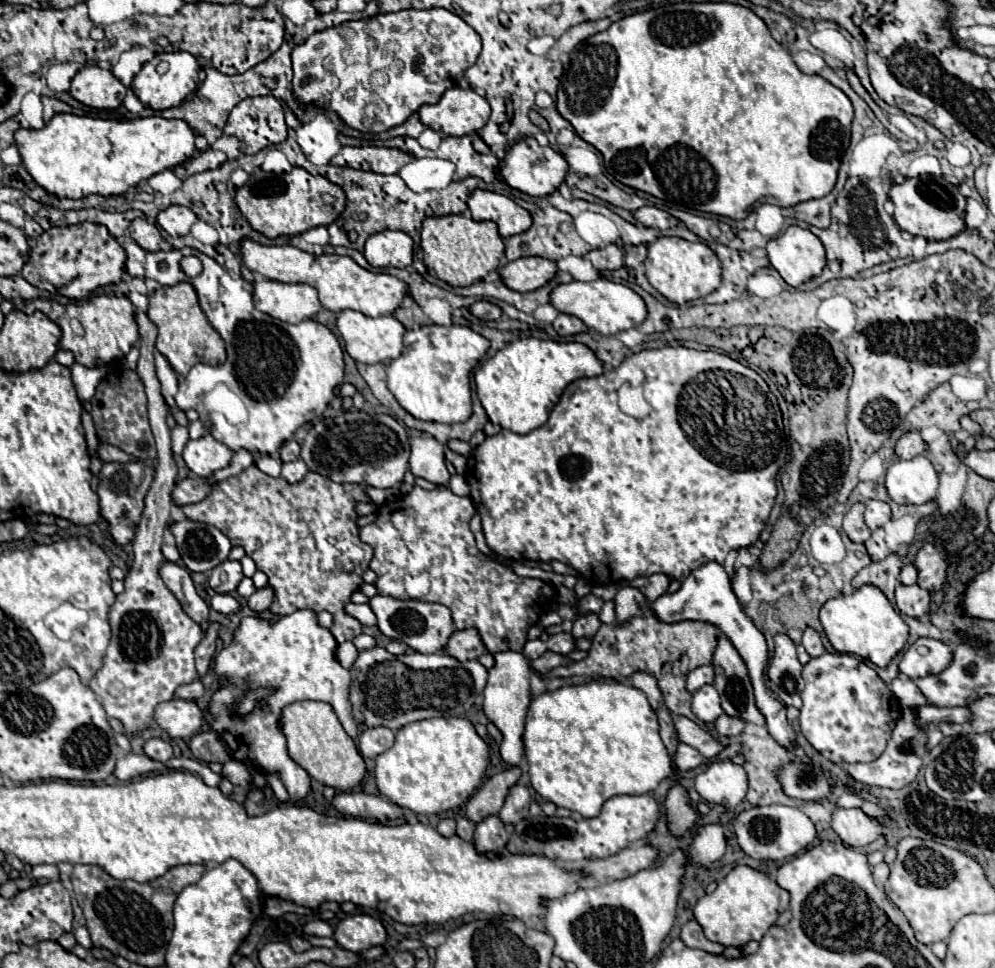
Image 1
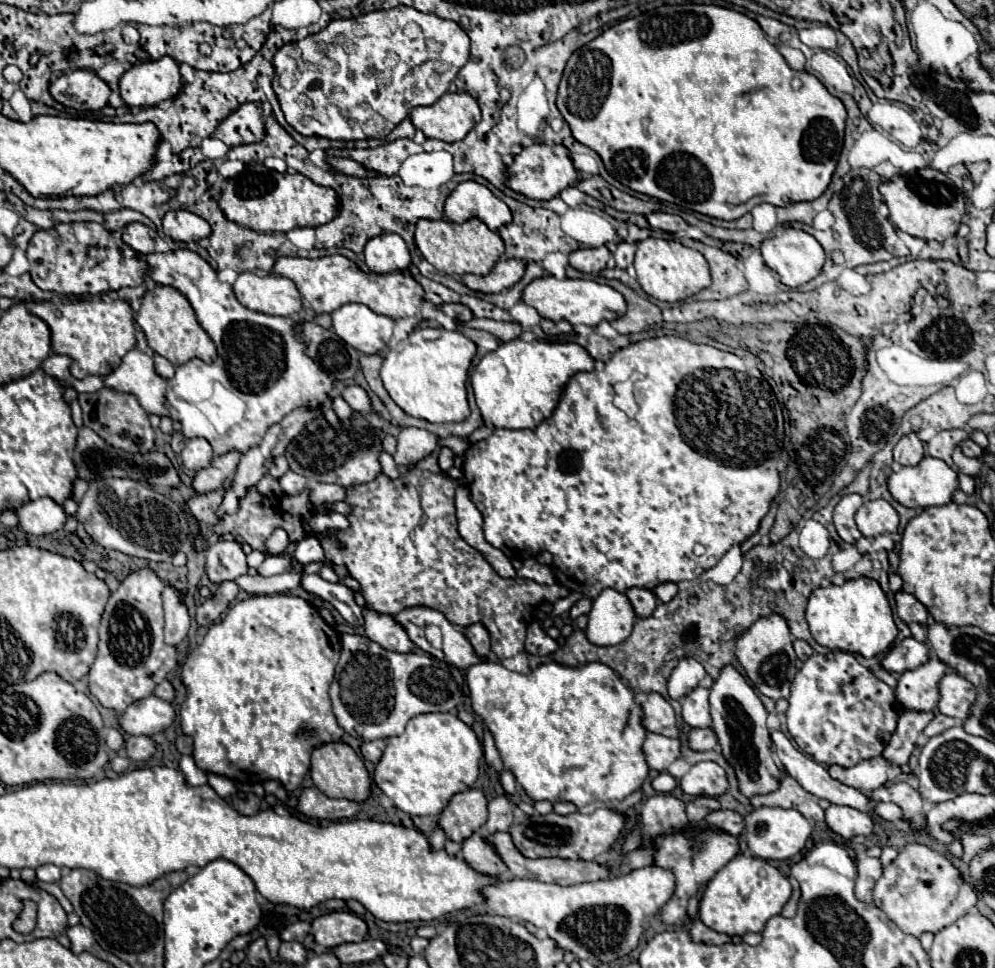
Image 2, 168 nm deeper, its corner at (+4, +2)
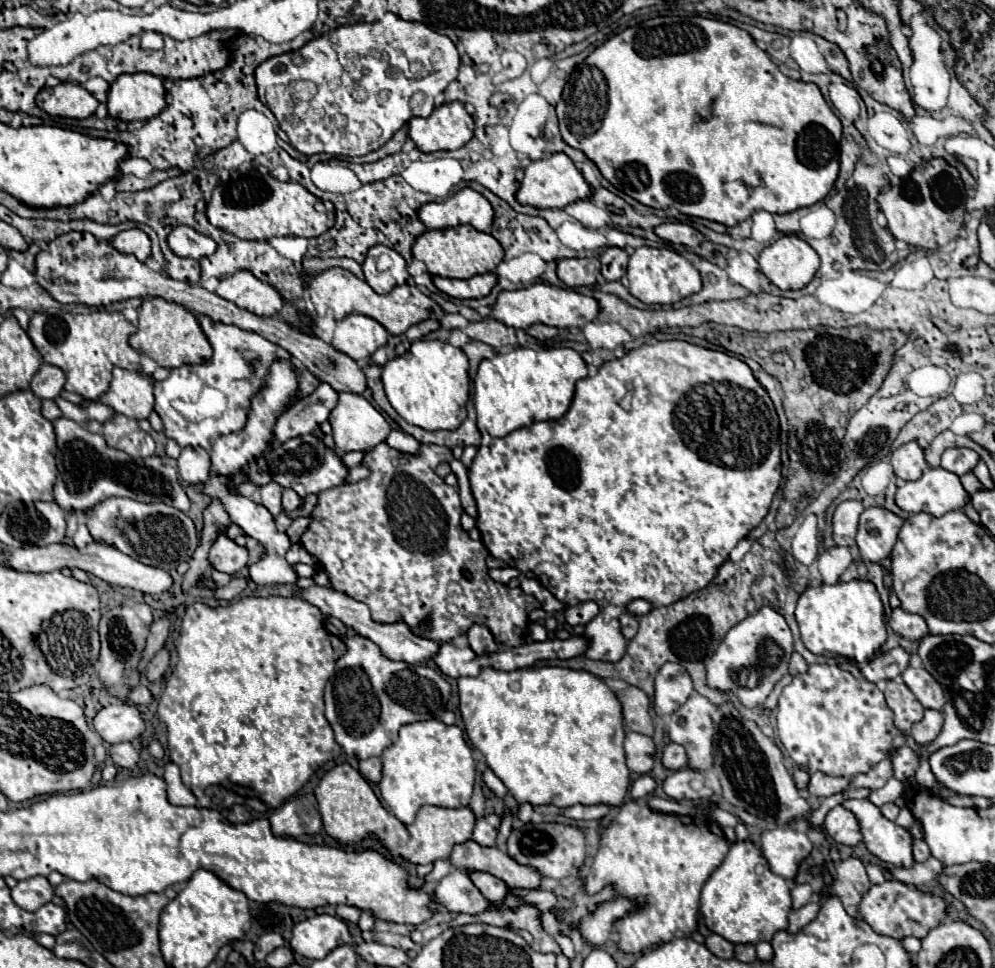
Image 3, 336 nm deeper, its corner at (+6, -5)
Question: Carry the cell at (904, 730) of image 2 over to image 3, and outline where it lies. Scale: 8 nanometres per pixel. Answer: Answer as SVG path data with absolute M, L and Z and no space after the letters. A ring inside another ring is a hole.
M887 756L885 760L881 760L877 766L873 766L867 774L857 774L849 780L849 784L853 788L869 788L869 790L877 790L881 786L885 786L885 782L893 776L891 770L891 758Z

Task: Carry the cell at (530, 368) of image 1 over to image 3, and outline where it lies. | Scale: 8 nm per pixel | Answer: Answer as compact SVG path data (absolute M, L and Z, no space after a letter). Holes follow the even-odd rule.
M513 348L493 360L483 360L473 382L477 426L491 436L507 436L539 420L557 420L569 410L575 382L585 376L587 364L571 348Z

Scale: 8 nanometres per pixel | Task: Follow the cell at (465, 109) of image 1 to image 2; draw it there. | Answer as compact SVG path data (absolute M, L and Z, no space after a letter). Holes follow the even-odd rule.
M445 93L429 107L415 107L411 121L427 137L453 143L463 139L481 121L481 109L469 93Z

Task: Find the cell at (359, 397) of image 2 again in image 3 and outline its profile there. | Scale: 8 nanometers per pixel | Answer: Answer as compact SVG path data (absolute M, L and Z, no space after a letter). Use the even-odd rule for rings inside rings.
M351 392L339 394L339 402L331 410L329 422L339 452L367 452L385 442L391 432L389 422L363 396Z

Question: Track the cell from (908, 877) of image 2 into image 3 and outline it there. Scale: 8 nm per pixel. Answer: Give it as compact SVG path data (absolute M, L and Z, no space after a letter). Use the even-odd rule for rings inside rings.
M887 880L883 884L871 886L869 892L865 892L865 898L861 898L859 914L877 934L885 934L889 938L925 938L925 934L945 918L945 902L943 898L909 888L897 880Z

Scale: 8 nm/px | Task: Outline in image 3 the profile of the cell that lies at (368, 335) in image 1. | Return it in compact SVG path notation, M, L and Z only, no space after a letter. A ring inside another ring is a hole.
M351 314L337 322L331 344L355 362L365 362L387 342L387 338L389 332L377 320L363 314Z

